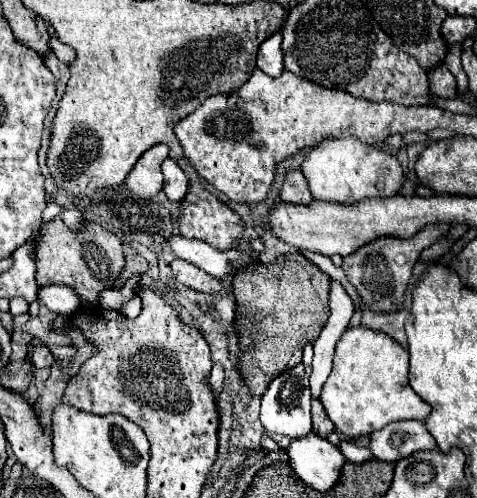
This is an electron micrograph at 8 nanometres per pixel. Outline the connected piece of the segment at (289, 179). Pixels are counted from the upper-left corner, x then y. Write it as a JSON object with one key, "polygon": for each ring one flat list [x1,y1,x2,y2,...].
{"polygon":[[290,170,286,174,286,180,282,184,282,190,280,190,280,198,286,200,286,202,292,202,292,204,308,204,312,202,312,194,308,190,308,184,306,184,306,178,302,176,300,170]]}

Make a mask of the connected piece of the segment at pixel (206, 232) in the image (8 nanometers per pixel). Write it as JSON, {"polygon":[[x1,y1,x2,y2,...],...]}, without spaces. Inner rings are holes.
{"polygon":[[182,158,178,162,178,166,188,174,190,178,190,188,188,188,188,194,186,194,186,200,182,202,182,212,180,212,180,232,182,236,188,236,188,238,198,238,198,240,204,240,208,242,210,246,214,248,220,248,220,250,228,250,228,248,234,248,238,244,238,240,242,238,242,232,244,232,244,224,240,220,240,216,230,210,224,202,220,202,212,192,204,190,198,182,198,174,194,172,194,168]]}

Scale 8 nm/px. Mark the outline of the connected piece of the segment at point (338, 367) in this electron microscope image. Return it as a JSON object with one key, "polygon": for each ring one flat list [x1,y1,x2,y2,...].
{"polygon":[[366,326,348,328,342,334,342,338,336,346,334,368,332,368,328,380,324,382,320,402,324,404,324,410,326,410,328,418,334,422,334,426,348,438,368,436,396,420,424,420,432,410,430,404,420,400,408,384,408,350,402,348,392,336,378,332,378,330,370,330]]}

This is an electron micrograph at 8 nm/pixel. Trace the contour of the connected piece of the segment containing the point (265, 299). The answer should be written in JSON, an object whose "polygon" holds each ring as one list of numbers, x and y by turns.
{"polygon":[[282,254,270,264,252,264,236,270,232,294,236,300,234,324,238,328,238,370,252,396,262,396,268,384,302,360,302,348,314,342,328,316,330,276,320,272,302,254]]}

